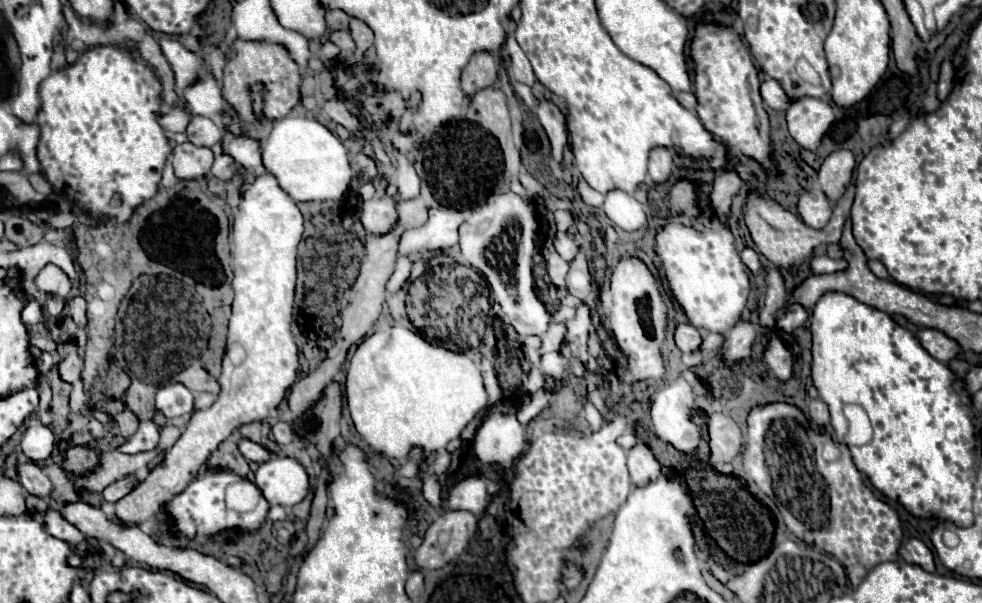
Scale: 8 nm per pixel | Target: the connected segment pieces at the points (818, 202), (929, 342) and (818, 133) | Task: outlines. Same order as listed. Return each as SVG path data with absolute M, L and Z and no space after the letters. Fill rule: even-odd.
M821 188L807 190L799 198L799 214L801 214L805 224L819 230L829 222L831 214L833 214L831 200L825 196L825 192Z
M921 328L917 334L917 340L919 344L937 360L941 362L947 362L951 358L957 356L959 352L959 344L951 338L947 338L943 332L939 330L927 330L927 328Z
M803 96L799 100L793 100L787 110L787 122L789 122L789 134L795 138L795 142L807 150L817 150L823 134L835 120L835 112L829 102Z

